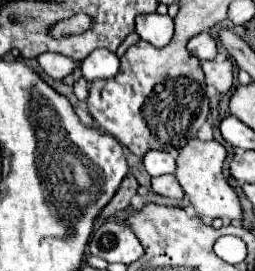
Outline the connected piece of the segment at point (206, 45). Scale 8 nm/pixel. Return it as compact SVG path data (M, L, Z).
M202 32L188 42L188 52L198 60L214 60L216 58L216 40L210 32Z

